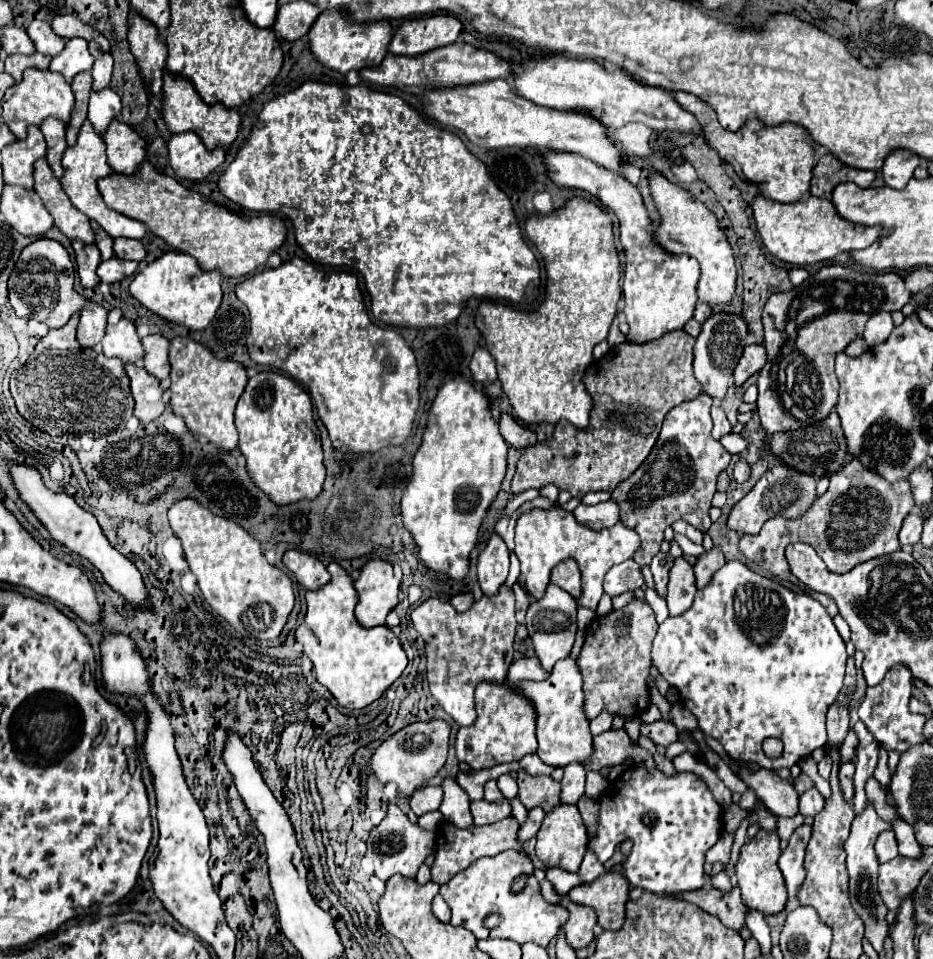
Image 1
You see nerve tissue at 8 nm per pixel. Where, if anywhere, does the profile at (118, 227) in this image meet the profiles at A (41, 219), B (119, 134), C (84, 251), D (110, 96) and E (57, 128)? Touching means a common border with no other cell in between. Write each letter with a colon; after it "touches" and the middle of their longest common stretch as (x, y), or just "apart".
A: apart
B: touches (105, 154)
C: apart
D: touches (93, 128)
E: touches (61, 162)

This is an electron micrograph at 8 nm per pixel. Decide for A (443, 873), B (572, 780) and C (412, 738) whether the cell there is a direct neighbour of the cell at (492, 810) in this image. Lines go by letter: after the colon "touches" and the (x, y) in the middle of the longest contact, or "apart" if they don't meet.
A: touches (491, 823)
B: apart
C: apart

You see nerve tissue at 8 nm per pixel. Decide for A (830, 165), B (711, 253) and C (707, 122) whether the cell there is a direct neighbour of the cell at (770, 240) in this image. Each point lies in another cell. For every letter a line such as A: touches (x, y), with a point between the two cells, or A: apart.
A: touches (822, 197)
B: apart
C: touches (776, 201)

